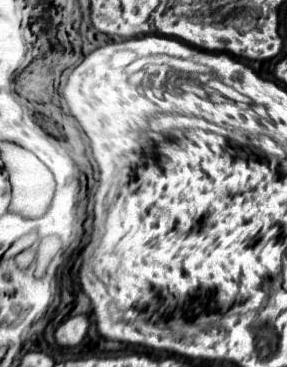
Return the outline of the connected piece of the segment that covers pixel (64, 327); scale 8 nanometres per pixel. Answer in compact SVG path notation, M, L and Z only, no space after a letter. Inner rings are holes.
M79 314L79 316L73 316L73 318L69 318L67 322L63 322L59 328L57 328L57 332L55 332L55 338L57 338L57 342L61 344L61 346L77 346L83 338L85 338L85 334L87 334L87 330L89 330L89 316L87 314Z

